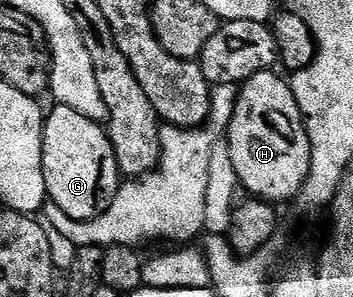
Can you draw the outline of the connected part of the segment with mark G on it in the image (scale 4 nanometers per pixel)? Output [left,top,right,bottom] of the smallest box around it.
[42,103,120,221]

